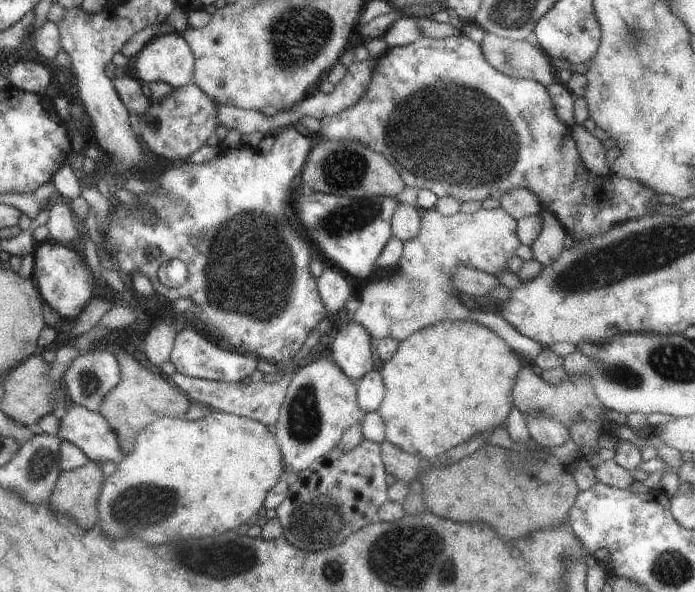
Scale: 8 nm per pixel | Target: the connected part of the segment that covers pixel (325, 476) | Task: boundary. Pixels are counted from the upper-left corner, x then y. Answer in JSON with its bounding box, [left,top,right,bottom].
[274,439,387,552]

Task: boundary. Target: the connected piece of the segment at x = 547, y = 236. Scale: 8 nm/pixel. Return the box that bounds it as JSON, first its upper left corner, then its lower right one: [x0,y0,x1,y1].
[530,208,565,266]

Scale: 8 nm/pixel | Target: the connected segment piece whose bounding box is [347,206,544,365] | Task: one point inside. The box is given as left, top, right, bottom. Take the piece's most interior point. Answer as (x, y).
(417, 293)

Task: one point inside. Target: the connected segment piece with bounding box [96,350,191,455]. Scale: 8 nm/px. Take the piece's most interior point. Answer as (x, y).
(140, 396)

